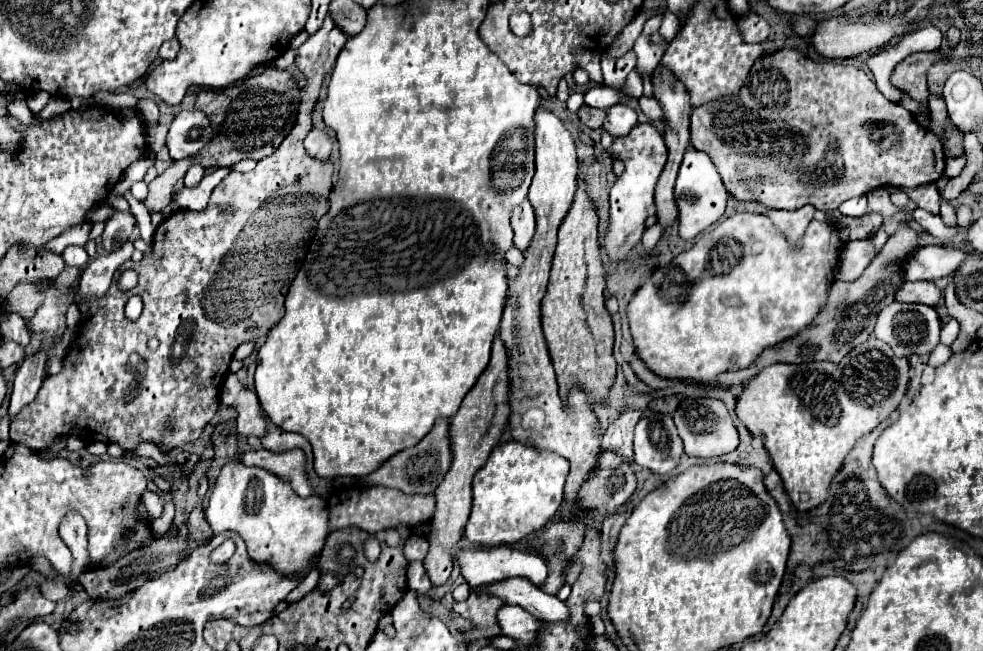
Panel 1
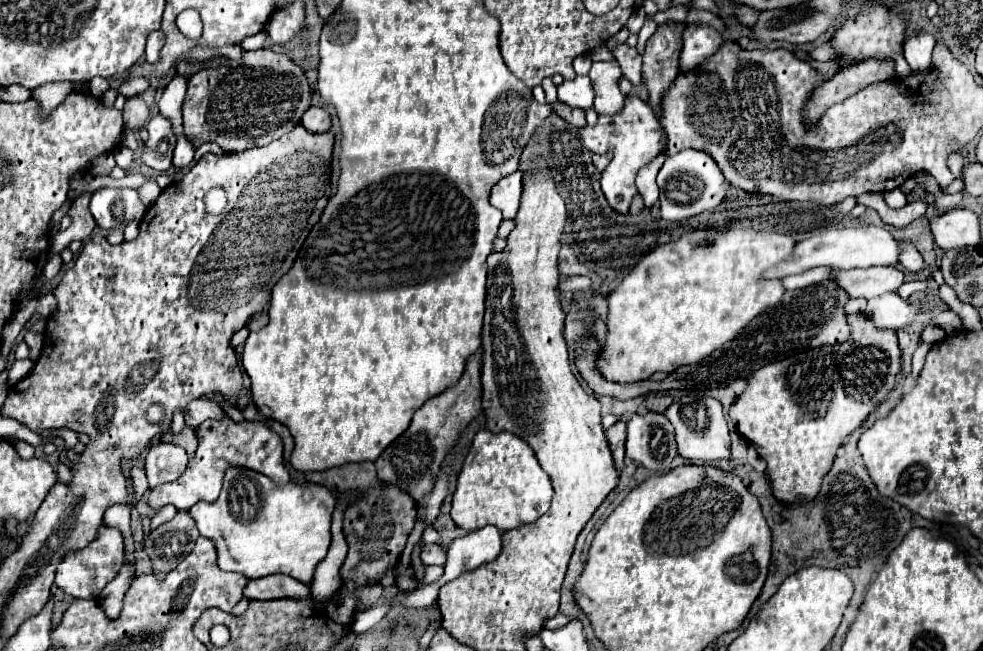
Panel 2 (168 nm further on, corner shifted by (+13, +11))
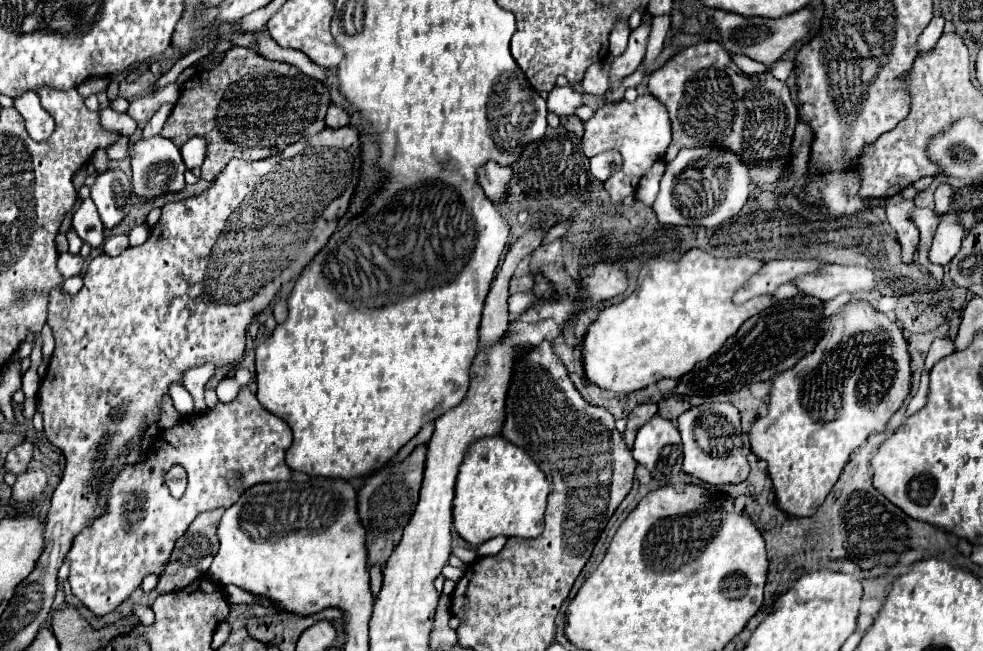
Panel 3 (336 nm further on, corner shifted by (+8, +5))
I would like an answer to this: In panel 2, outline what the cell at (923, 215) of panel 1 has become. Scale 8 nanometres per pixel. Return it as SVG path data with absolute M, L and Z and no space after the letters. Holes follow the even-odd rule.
M897 188L883 193L885 203L889 209L901 209L907 205L907 195L903 194L901 189Z

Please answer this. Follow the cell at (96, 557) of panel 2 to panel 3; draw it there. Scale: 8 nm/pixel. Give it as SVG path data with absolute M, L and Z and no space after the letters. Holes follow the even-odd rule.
M240 391L238 397L236 397L232 403L218 403L214 409L208 409L206 413L180 417L180 421L178 421L172 429L164 429L164 431L160 431L160 435L154 437L154 443L152 443L150 451L146 453L146 457L144 457L144 461L142 461L140 465L124 465L120 471L116 471L116 477L112 479L110 489L108 489L108 495L106 495L106 507L104 507L102 515L98 515L96 521L92 521L86 529L82 529L82 533L74 539L72 549L68 551L70 564L68 559L65 558L58 572L57 583L63 584L68 579L68 581L70 581L70 587L72 587L72 593L74 593L92 613L96 613L96 617L104 617L104 615L112 613L120 603L124 603L124 601L142 585L142 581L144 581L146 575L150 575L150 573L154 573L154 575L158 575L158 577L164 575L164 565L170 561L170 553L172 553L172 549L174 549L174 545L176 545L176 539L182 537L182 535L186 533L186 529L190 527L190 523L192 523L200 513L204 513L204 511L214 511L214 509L218 509L218 507L230 507L232 503L236 503L236 501L240 499L240 495L242 495L246 489L250 489L250 487L256 485L256 483L288 481L288 479L290 479L290 469L288 469L288 465L284 463L284 455L286 455L286 449L290 447L290 443L292 443L292 433L290 433L288 423L286 423L284 419L280 419L280 417L268 413L268 411L258 403L258 399L256 399L256 395L254 395L252 391ZM174 465L182 465L182 467L186 469L186 473L188 473L188 489L186 489L186 495L184 495L182 499L174 499L174 497L168 493L168 487L164 485L164 473L166 473L170 467L174 467Z

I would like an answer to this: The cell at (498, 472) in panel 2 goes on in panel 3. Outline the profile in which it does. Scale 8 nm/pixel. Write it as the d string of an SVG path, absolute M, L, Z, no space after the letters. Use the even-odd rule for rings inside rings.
M484 437L472 443L458 471L452 521L458 535L478 547L496 535L538 537L544 527L548 481L542 469L504 437Z

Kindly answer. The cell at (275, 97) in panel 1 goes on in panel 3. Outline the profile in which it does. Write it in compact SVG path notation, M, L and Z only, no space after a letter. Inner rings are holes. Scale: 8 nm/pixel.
M232 47L226 53L226 57L212 69L196 69L196 73L180 89L180 97L174 109L170 111L160 135L170 139L176 147L182 147L184 141L188 141L188 133L204 135L208 141L208 155L202 165L202 179L206 181L214 181L228 165L228 161L234 157L266 159L284 151L290 143L296 143L300 137L320 133L326 127L324 117L330 107L330 93L320 81L300 73L296 67L288 63L270 63L268 59L260 57L254 49L244 47Z

